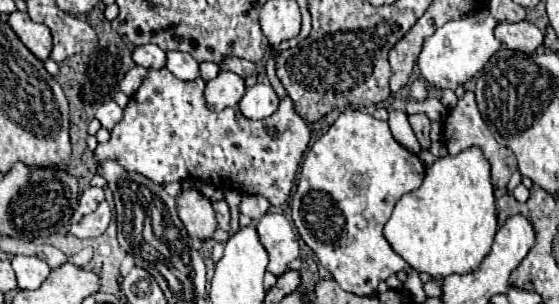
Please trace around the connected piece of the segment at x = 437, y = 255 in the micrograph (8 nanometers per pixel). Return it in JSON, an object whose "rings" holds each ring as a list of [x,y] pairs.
{"rings":[[[468,148],[458,156],[438,158],[424,176],[420,188],[404,194],[384,226],[384,238],[392,250],[402,256],[416,272],[426,272],[432,278],[442,278],[450,274],[468,274],[480,266],[482,258],[490,252],[490,242],[494,242],[496,206],[494,206],[494,186],[490,184],[490,164],[486,162],[482,150]]]}

